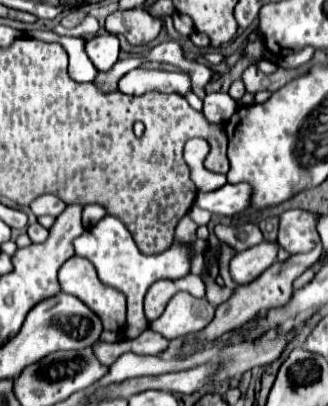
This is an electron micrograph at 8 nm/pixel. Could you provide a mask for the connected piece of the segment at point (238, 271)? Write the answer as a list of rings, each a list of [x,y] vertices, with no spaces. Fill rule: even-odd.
[[[260,242],[248,250],[238,252],[230,262],[230,272],[236,284],[248,284],[258,278],[268,266],[276,262],[280,244],[278,242]]]

